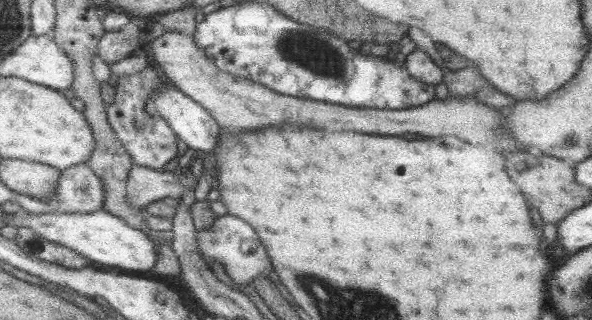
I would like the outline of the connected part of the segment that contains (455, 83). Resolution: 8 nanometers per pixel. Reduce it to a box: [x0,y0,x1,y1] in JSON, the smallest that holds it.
[442,64,517,111]

